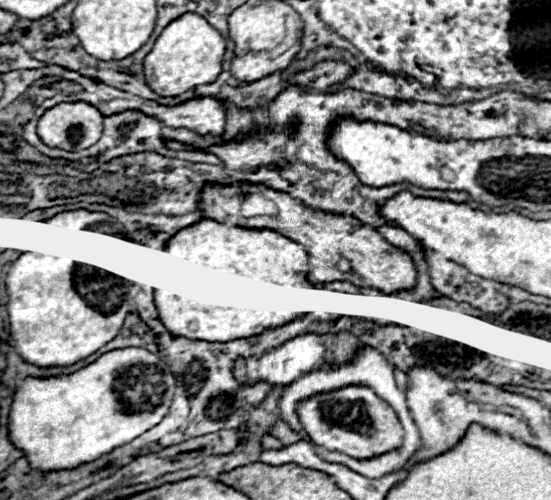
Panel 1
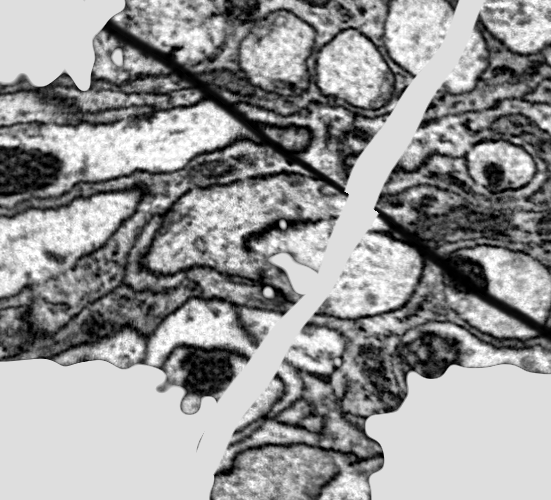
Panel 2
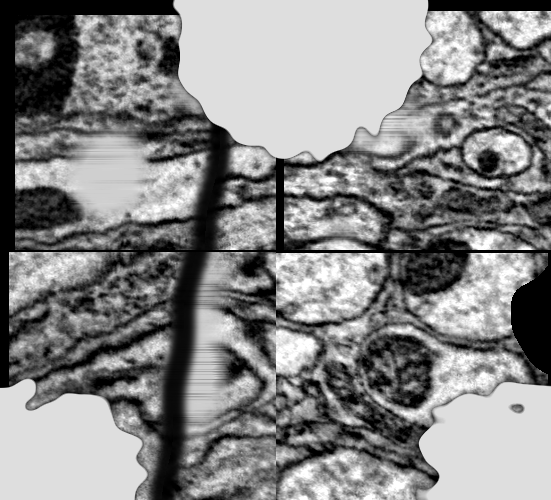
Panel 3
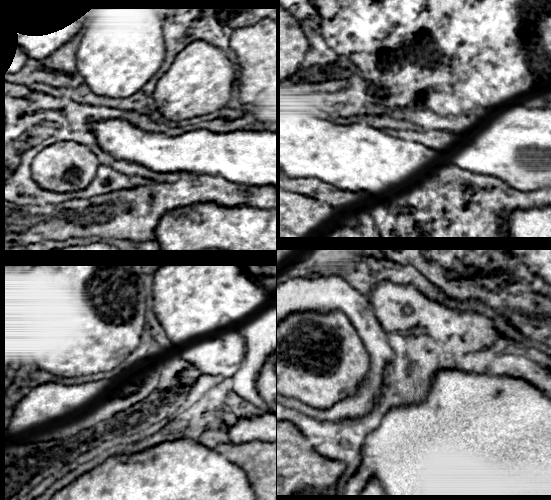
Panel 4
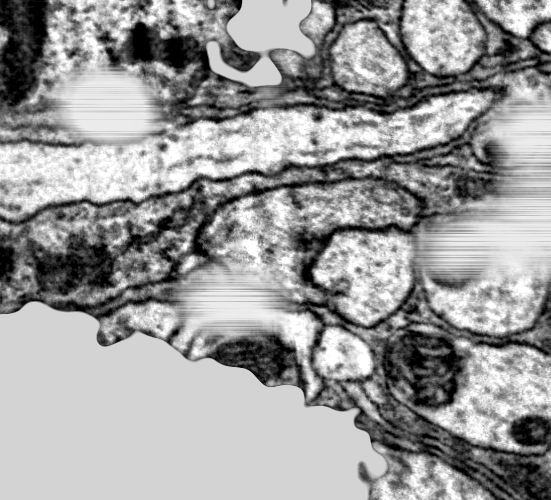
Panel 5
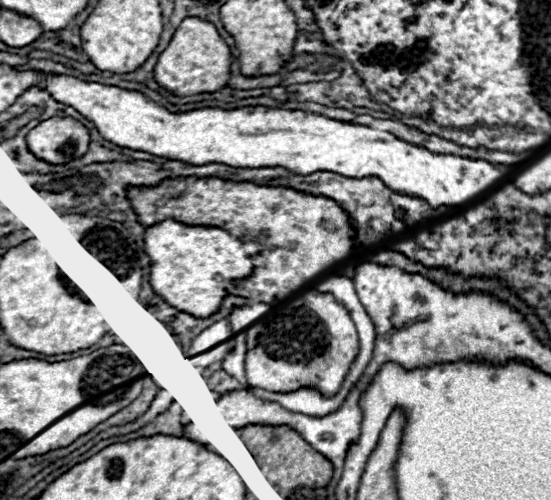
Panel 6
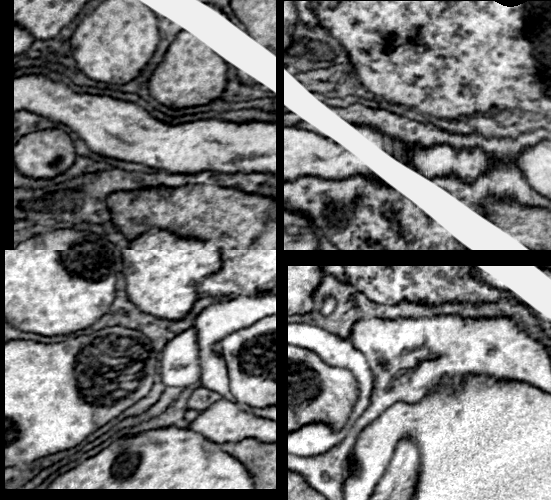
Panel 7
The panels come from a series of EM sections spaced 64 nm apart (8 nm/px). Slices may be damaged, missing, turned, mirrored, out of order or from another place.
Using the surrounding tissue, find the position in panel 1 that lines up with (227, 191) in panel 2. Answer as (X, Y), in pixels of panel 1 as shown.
(316, 208)

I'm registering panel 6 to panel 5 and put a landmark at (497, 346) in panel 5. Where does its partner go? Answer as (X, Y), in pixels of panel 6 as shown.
(50, 365)

